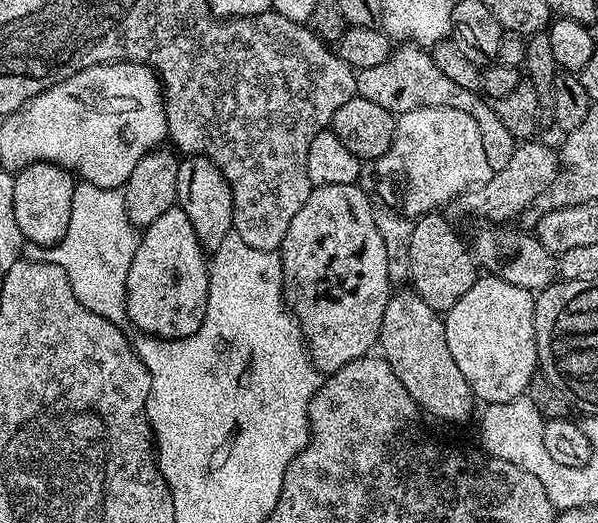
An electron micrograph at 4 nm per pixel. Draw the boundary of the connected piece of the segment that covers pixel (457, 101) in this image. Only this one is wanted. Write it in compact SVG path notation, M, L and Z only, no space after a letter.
M416 44L398 46L401 47L398 50L396 47L386 62L375 64L375 68L367 68L356 75L357 94L360 97L371 100L371 104L379 104L379 108L387 108L395 116L403 115L415 108L442 106L467 112L486 127L497 126L496 109L480 93L460 87L450 77L443 76L428 49Z

